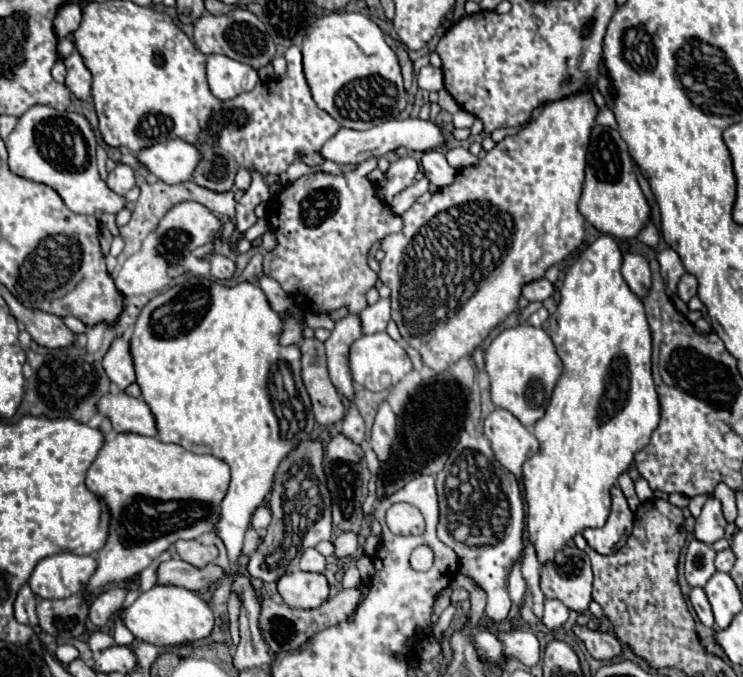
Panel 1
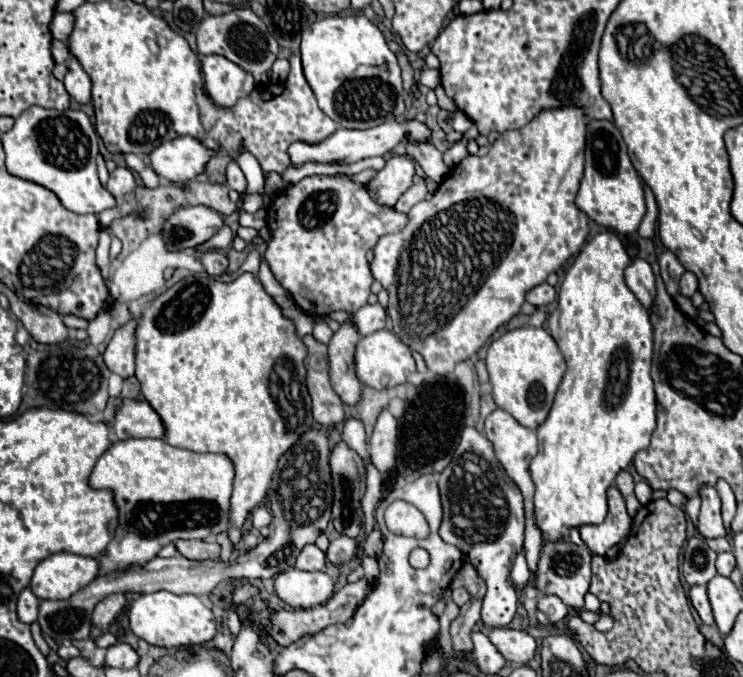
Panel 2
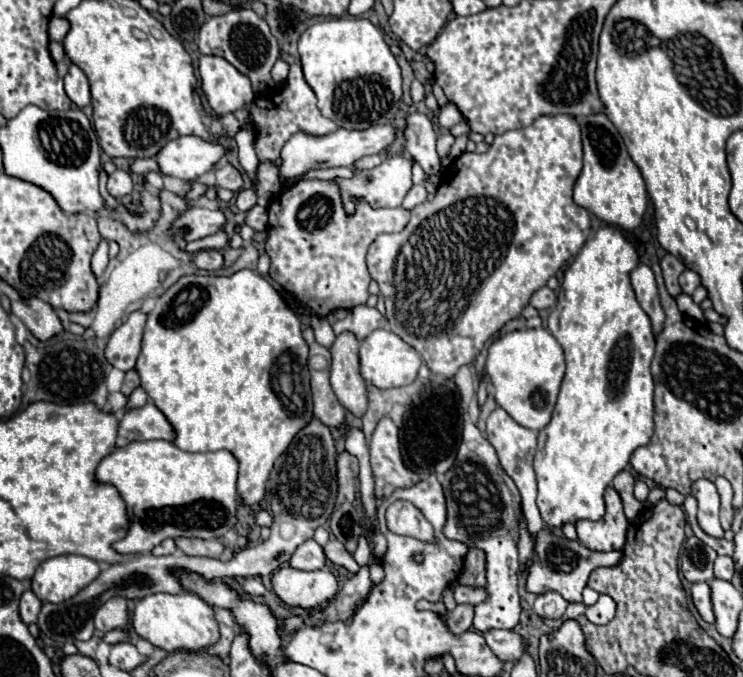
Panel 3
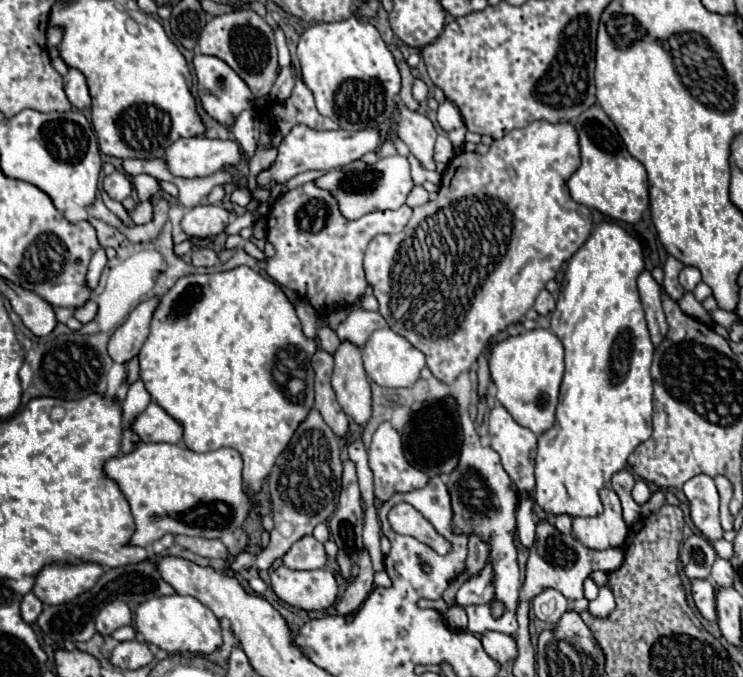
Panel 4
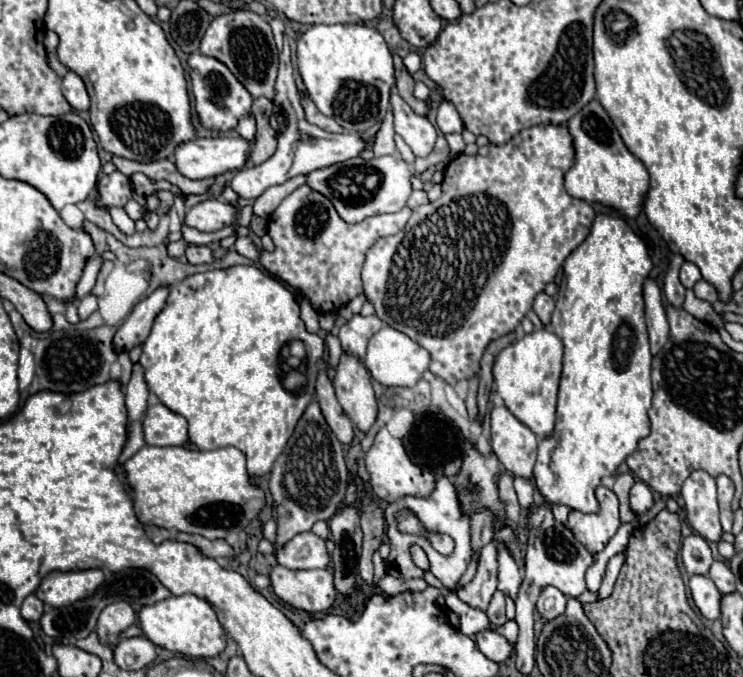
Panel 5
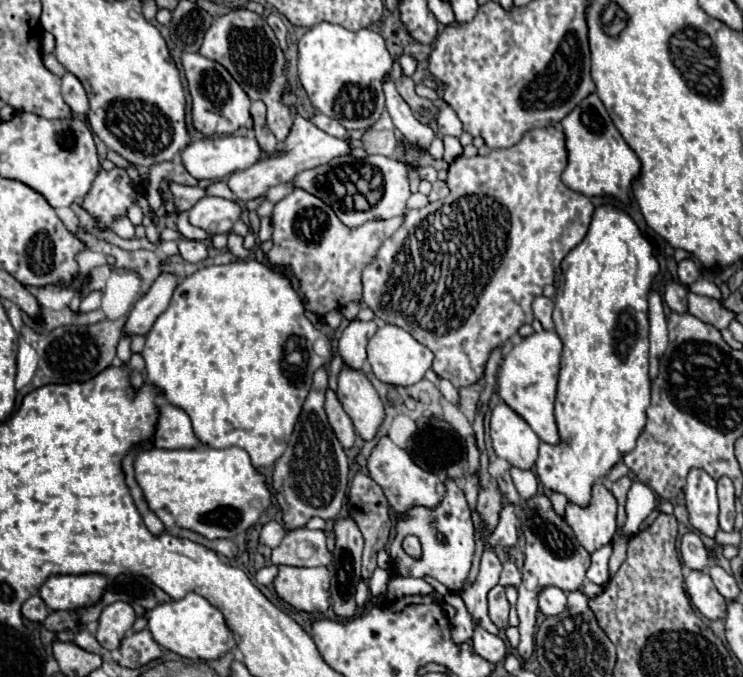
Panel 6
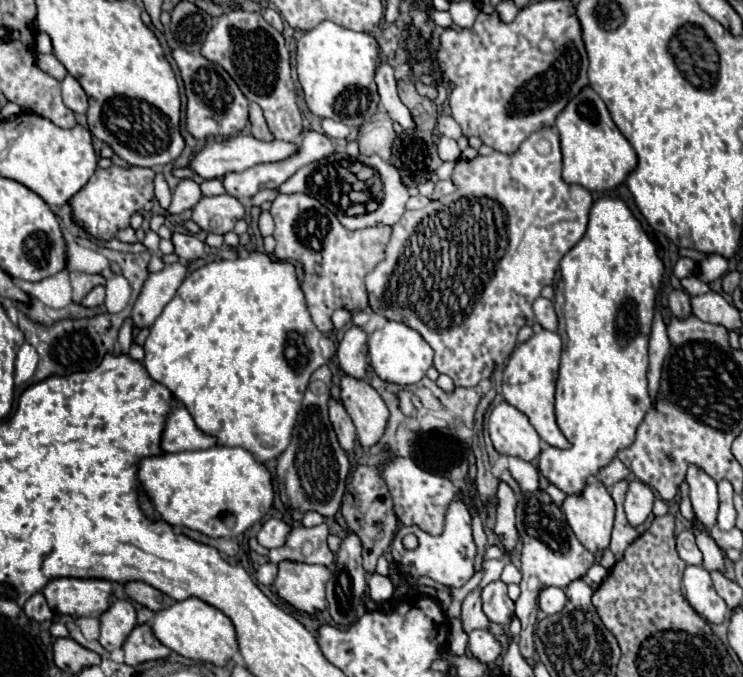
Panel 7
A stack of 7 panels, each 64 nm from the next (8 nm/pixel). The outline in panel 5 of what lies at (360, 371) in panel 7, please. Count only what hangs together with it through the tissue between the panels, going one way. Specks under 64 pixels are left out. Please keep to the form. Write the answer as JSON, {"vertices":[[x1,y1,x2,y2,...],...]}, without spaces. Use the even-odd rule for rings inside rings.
{"vertices":[[356,314,352,316,342,328,340,328,340,342,342,342,342,350,348,352,348,354,354,354,358,356,360,360,364,358,364,352,366,352,366,344,368,340,372,338,374,332,378,332,380,328,384,326,384,322,372,314,372,316,362,316,362,314]]}

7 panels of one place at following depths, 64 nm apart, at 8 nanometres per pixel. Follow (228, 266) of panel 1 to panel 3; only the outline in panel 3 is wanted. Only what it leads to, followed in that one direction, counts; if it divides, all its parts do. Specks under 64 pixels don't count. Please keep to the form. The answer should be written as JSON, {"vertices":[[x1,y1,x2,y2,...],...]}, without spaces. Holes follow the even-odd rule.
{"vertices":[[200,250,196,256,194,256,194,264,202,270,208,270,208,272,214,272,214,270,220,270,224,266,224,256,222,252,218,250]]}

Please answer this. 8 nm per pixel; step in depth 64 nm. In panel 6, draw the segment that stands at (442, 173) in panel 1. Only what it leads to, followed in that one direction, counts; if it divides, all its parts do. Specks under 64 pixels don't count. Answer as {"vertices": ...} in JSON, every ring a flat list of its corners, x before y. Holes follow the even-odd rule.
{"vertices":[[390,76,384,80,384,94,386,94,386,110,392,116,394,126,404,134,404,138,418,150,428,152,432,140,434,140,434,130,428,124,422,124,410,110,410,106,402,100,402,96,396,92]]}

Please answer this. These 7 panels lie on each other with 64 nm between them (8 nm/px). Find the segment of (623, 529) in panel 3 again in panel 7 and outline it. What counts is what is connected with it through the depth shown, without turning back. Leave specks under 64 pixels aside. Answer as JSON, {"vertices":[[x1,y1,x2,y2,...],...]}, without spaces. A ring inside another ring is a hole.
{"vertices":[[600,480,590,482,584,496,566,496,562,512,586,550,600,552,608,548,614,524,614,500]]}

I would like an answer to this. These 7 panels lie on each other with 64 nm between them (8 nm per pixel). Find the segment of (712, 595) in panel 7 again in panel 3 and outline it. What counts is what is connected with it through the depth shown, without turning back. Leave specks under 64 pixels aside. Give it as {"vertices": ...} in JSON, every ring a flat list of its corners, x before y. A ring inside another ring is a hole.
{"vertices":[[698,582,692,586,690,594,692,594,692,602,694,602,696,610,700,612,700,616,712,624,714,612,712,612,712,602,710,602,710,586,706,582]]}

